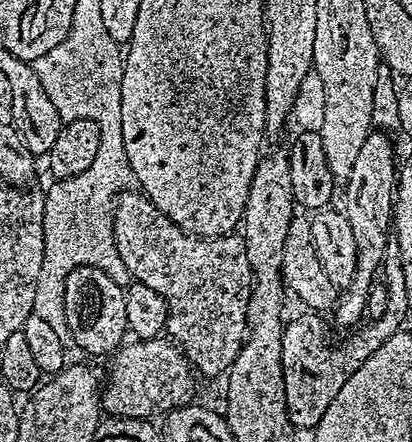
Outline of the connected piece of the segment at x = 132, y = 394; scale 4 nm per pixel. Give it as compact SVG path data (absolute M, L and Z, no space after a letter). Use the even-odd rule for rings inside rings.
M154 337L148 341L140 341L138 339L131 339L126 342L114 354L113 360L115 362L111 365L111 370L108 371L107 377L105 373L105 380L101 385L101 409L104 414L112 413L112 418L115 419L140 419L139 417L155 417L160 415L166 415L171 412L172 409L179 409L182 405L190 405L196 400L195 397L195 377L197 378L196 370L191 368L191 363L188 361L187 356L184 355L183 350L170 339L164 339L163 337Z

